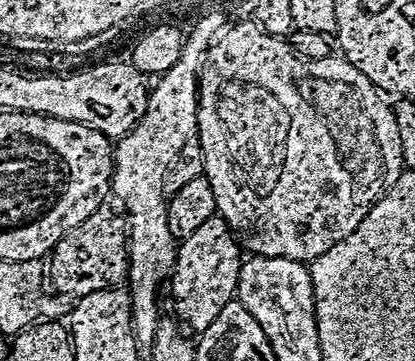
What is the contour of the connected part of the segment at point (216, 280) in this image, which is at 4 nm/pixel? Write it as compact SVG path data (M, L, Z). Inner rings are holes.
M215 214L176 245L176 256L167 288L173 291L172 311L176 319L194 333L205 332L207 326L219 318L219 310L223 310L223 306L227 306L227 302L231 302L237 295L243 248L233 236L237 237L228 221Z

